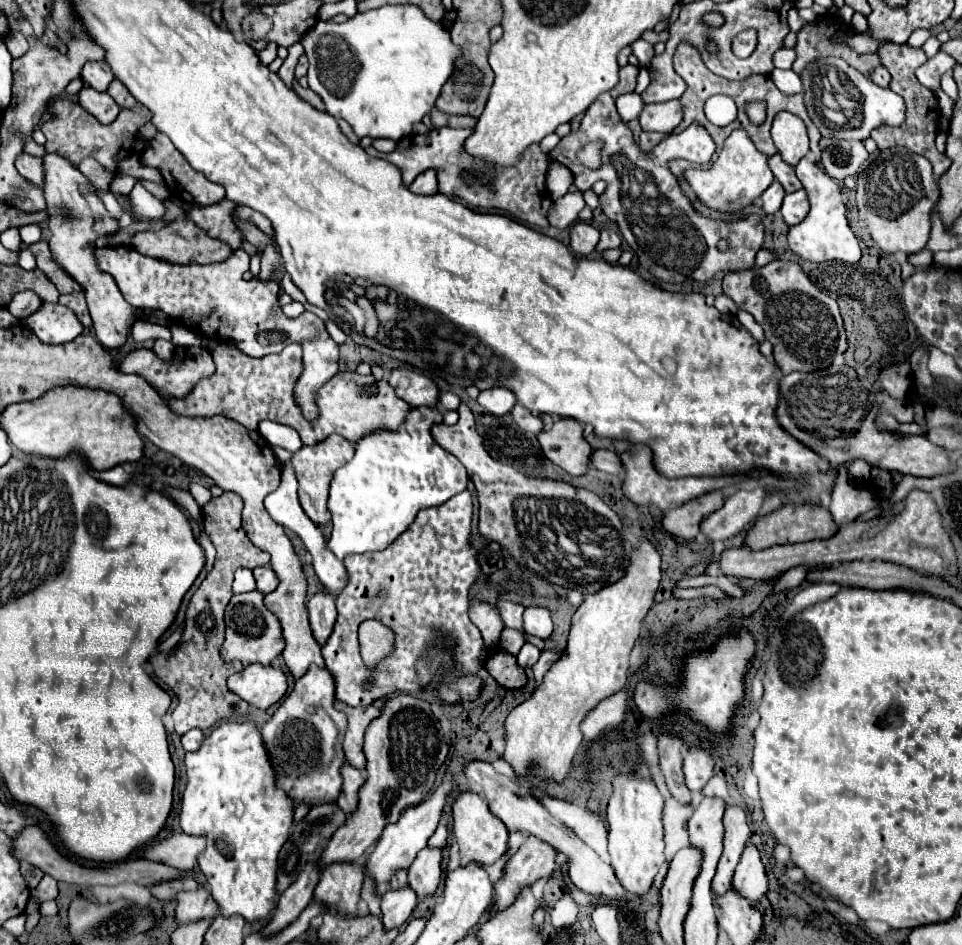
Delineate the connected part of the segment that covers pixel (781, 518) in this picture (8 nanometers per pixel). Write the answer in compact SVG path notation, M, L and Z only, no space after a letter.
M788 503L768 515L762 515L756 519L754 525L750 525L744 531L744 545L750 551L756 549L768 549L772 545L786 545L786 543L804 543L812 539L828 539L838 531L836 523L832 521L832 515L824 507L812 507L806 503Z

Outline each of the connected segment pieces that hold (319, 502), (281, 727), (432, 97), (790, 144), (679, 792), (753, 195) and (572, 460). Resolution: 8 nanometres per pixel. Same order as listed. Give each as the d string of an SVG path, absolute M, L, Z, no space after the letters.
M328 435L328 439L312 447L302 447L300 451L292 455L292 465L294 465L296 479L298 479L298 497L300 497L302 509L316 525L326 525L330 521L330 511L328 511L330 481L336 469L346 465L352 459L352 455L354 455L354 447L342 435Z
M312 665L260 731L272 769L276 771L276 787L286 791L294 803L306 803L308 807L334 803L342 787L340 767L346 761L342 749L344 731L346 715L334 709L334 679L328 669Z
M384 5L366 13L356 13L346 23L318 21L312 31L300 41L310 61L308 85L316 91L330 115L350 123L358 137L402 139L412 133L414 123L420 123L434 107L444 83L450 79L456 61L462 57L460 45L452 43L450 31L442 21L428 19L416 5Z
M782 111L772 121L772 139L788 165L796 165L808 153L808 133L800 117Z
M660 735L658 737L658 751L660 751L660 769L666 777L666 785L672 793L672 797L682 803L688 805L692 799L692 793L688 791L686 783L684 783L684 773L682 773L682 757L680 757L680 747L682 741L678 737L666 737Z
M736 129L726 139L724 149L720 157L714 161L714 165L706 171L700 171L700 169L686 171L686 181L708 207L722 213L732 213L742 207L748 207L754 199L758 199L762 191L770 187L770 183L774 181L774 175L768 167L768 157L754 147L752 139L744 129Z
M558 419L552 429L538 433L544 455L570 475L582 475L588 467L592 447L582 437L582 425L572 419Z

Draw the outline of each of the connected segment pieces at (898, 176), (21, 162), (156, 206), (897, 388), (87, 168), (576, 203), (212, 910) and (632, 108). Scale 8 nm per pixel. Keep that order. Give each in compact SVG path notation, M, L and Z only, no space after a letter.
M904 147L884 149L856 179L856 205L866 219L872 241L884 253L918 253L930 237L930 213L940 197L932 165Z
M22 153L20 159L16 161L16 169L28 183L42 187L42 183L44 183L44 163L42 163L42 159L32 157L28 153Z
M140 181L134 185L134 189L130 191L128 197L130 197L130 203L134 207L134 217L144 217L144 219L150 219L150 221L162 219L164 205L160 203L160 199L150 195Z
M910 361L880 369L880 383L890 397L904 397L910 385Z
M86 157L82 163L80 163L80 171L96 185L96 187L108 187L112 177L114 175L108 175L104 171L104 167L94 159L94 157Z
M582 191L566 193L558 201L553 201L548 213L550 225L556 228L568 228L572 223L578 221L578 213L584 209L584 205L586 201L584 201Z
M200 887L198 891L188 891L178 897L176 905L176 921L178 925L194 923L200 919L214 919L218 915L218 905L214 903L208 889Z
M626 93L616 99L616 109L618 109L620 119L624 123L628 123L628 121L634 121L640 117L640 111L644 109L644 101L638 93Z

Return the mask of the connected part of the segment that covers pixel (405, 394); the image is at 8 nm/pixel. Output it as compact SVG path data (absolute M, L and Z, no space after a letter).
M406 369L392 371L390 385L396 391L396 395L412 407L422 407L422 405L432 407L438 403L440 397L440 391L432 379Z

